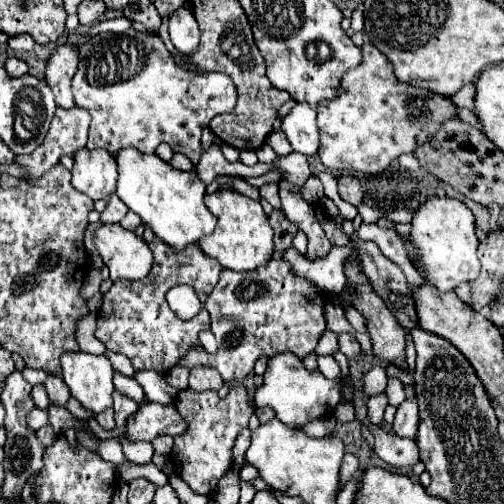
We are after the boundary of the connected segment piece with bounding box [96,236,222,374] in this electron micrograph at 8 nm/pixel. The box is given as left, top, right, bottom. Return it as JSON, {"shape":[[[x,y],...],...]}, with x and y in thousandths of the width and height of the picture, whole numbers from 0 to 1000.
{"shape":[[[306,468],[294,488],[306,488],[302,536],[286,556],[230,556],[222,563],[222,571],[202,591],[190,671],[210,687],[210,694],[254,706],[270,734],[310,734],[313,742],[329,742],[381,690],[397,687],[393,663],[417,651],[417,627],[409,611],[393,627],[365,639],[337,615],[325,591],[329,579],[349,563],[373,563],[385,571],[397,599],[409,599],[433,563],[440,528],[429,516],[405,508],[393,484],[373,484],[365,500],[341,500],[333,484]]]}

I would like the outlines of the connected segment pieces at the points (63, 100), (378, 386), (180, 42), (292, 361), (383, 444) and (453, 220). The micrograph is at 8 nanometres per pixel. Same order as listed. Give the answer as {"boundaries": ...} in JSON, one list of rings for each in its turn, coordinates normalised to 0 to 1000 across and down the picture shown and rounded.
{"boundaries":[[[[139,87],[111,95],[103,115],[95,119],[91,163],[107,183],[111,210],[119,210],[119,214],[143,214],[147,210],[139,159],[151,147],[151,127],[155,127],[155,103]]],[[[734,734],[722,746],[722,766],[718,778],[726,786],[742,786],[742,782],[758,782],[766,770],[766,738],[762,734]]],[[[357,12],[337,28],[333,44],[337,44],[337,79],[349,91],[349,99],[381,107],[397,87],[397,60],[381,24],[369,12]]],[[[563,698],[532,714],[532,734],[524,742],[524,766],[508,774],[504,798],[508,810],[536,806],[548,817],[548,829],[571,849],[599,849],[603,841],[659,817],[679,794],[679,766],[647,754],[635,738],[611,738],[591,706]]],[[[754,845],[742,853],[746,869],[746,901],[774,925],[821,925],[833,913],[829,881],[817,869],[794,869],[786,861],[762,857]]],[[[849,389],[841,405],[821,417],[817,456],[810,464],[821,500],[813,508],[825,536],[841,540],[841,556],[865,567],[873,579],[901,575],[913,560],[940,556],[952,540],[952,520],[944,508],[948,472],[937,417],[909,393],[893,389]]]]}

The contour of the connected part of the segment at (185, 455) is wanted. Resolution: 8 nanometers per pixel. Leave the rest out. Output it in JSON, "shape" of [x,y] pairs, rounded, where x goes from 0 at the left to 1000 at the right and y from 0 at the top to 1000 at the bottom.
{"shape":[[[460,766],[448,790],[437,790],[429,778],[385,778],[377,770],[357,774],[349,810],[373,837],[373,853],[345,869],[345,889],[337,897],[345,933],[389,980],[417,984],[429,972],[433,952],[460,925],[460,889],[468,881],[468,865],[492,845],[504,806],[484,766]]]}

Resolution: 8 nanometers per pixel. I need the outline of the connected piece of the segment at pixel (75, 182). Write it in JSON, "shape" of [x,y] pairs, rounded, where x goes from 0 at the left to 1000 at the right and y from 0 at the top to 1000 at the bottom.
{"shape":[[[159,294],[147,306],[143,369],[183,397],[202,397],[230,381],[234,329],[222,306],[206,294]]]}

